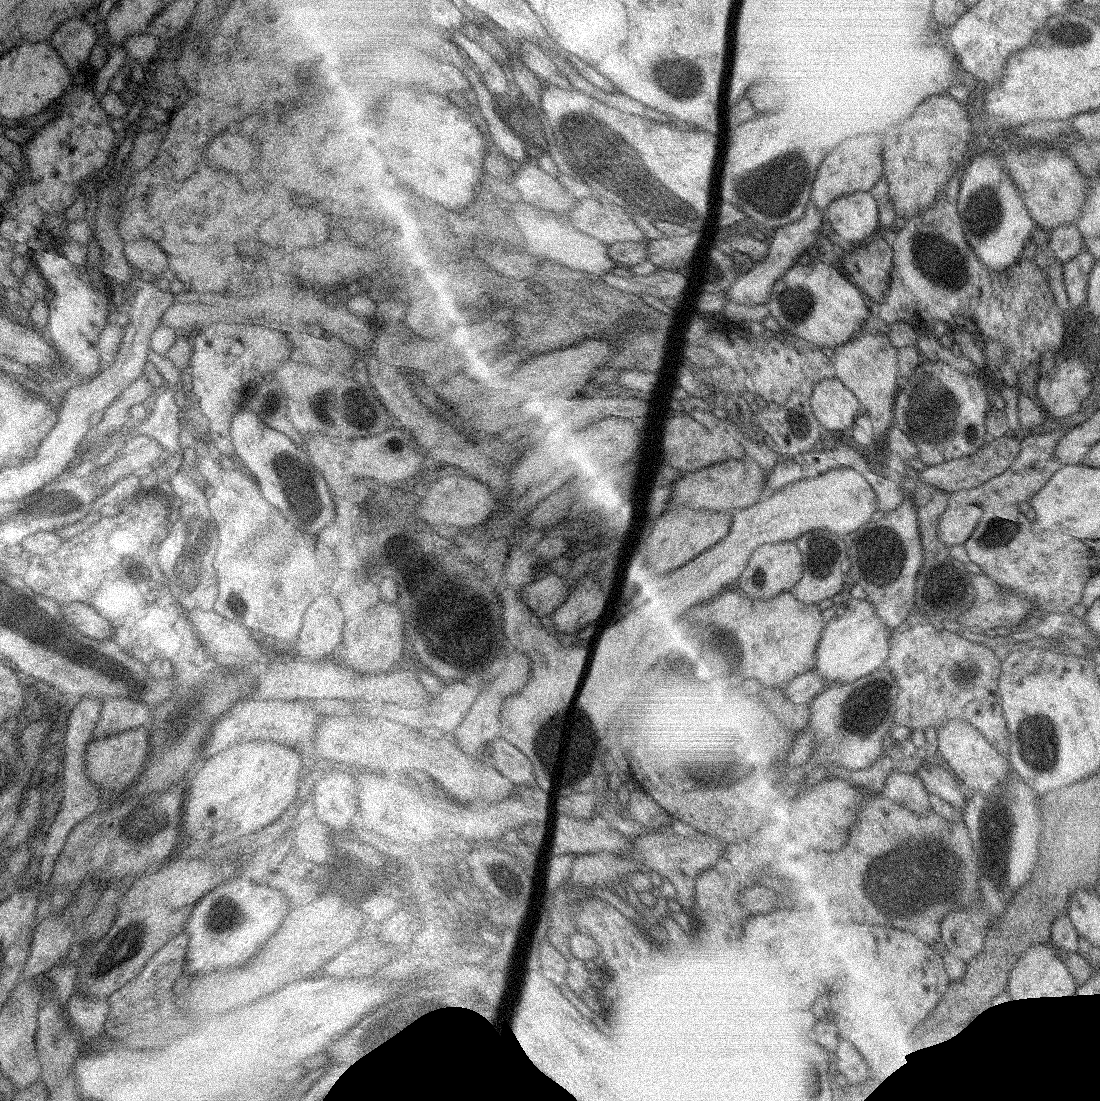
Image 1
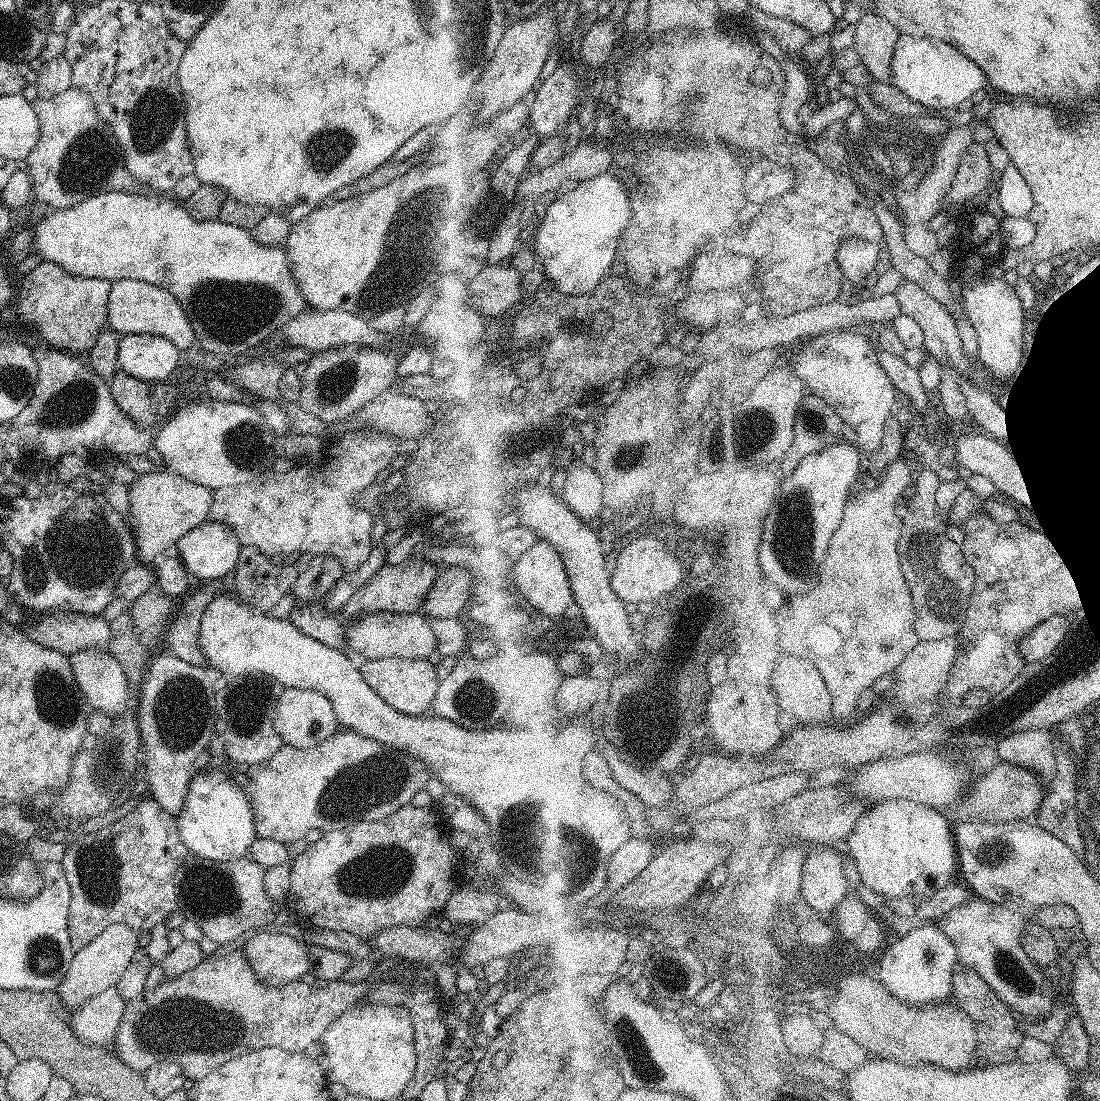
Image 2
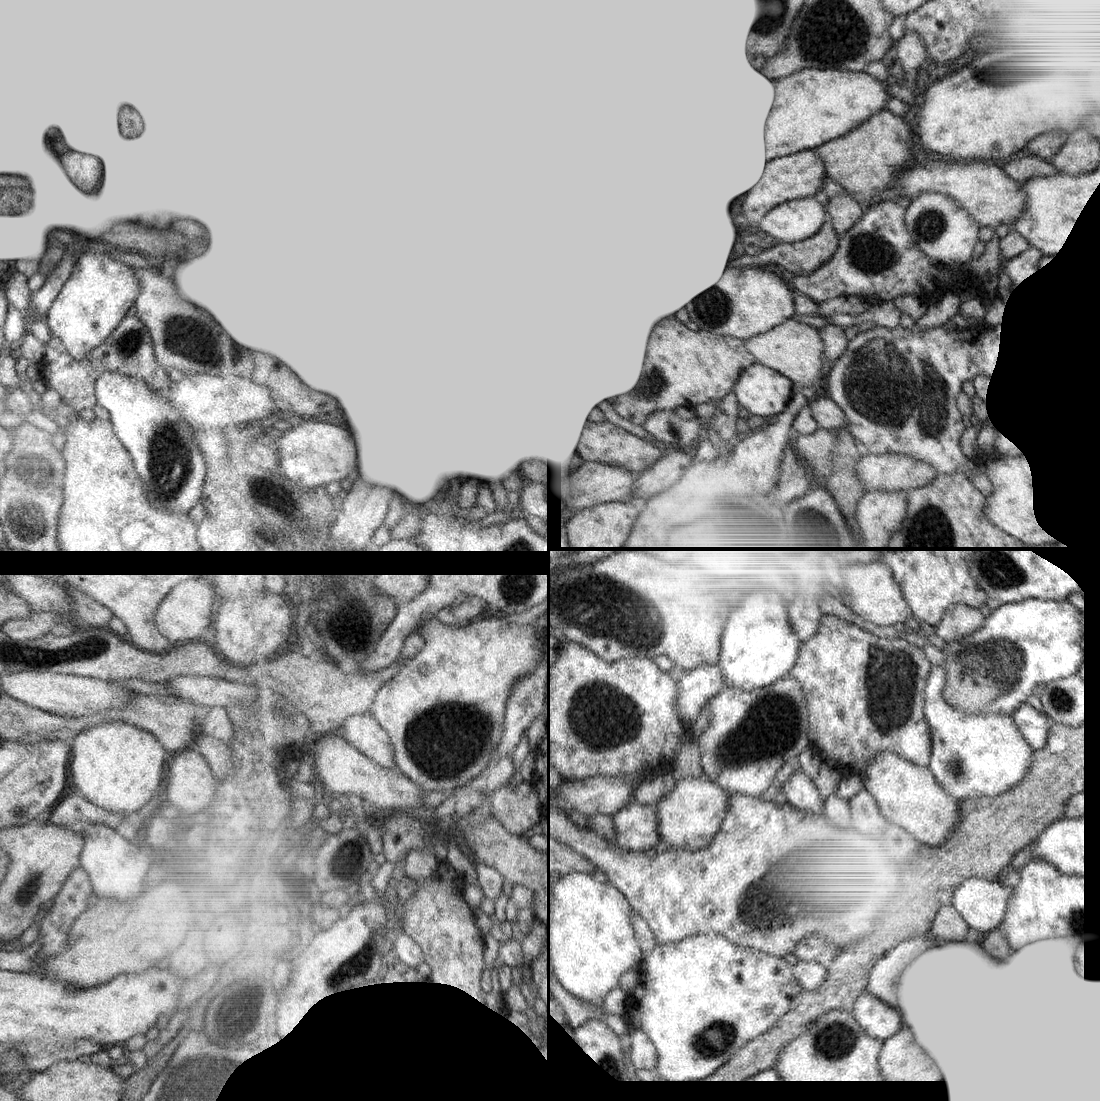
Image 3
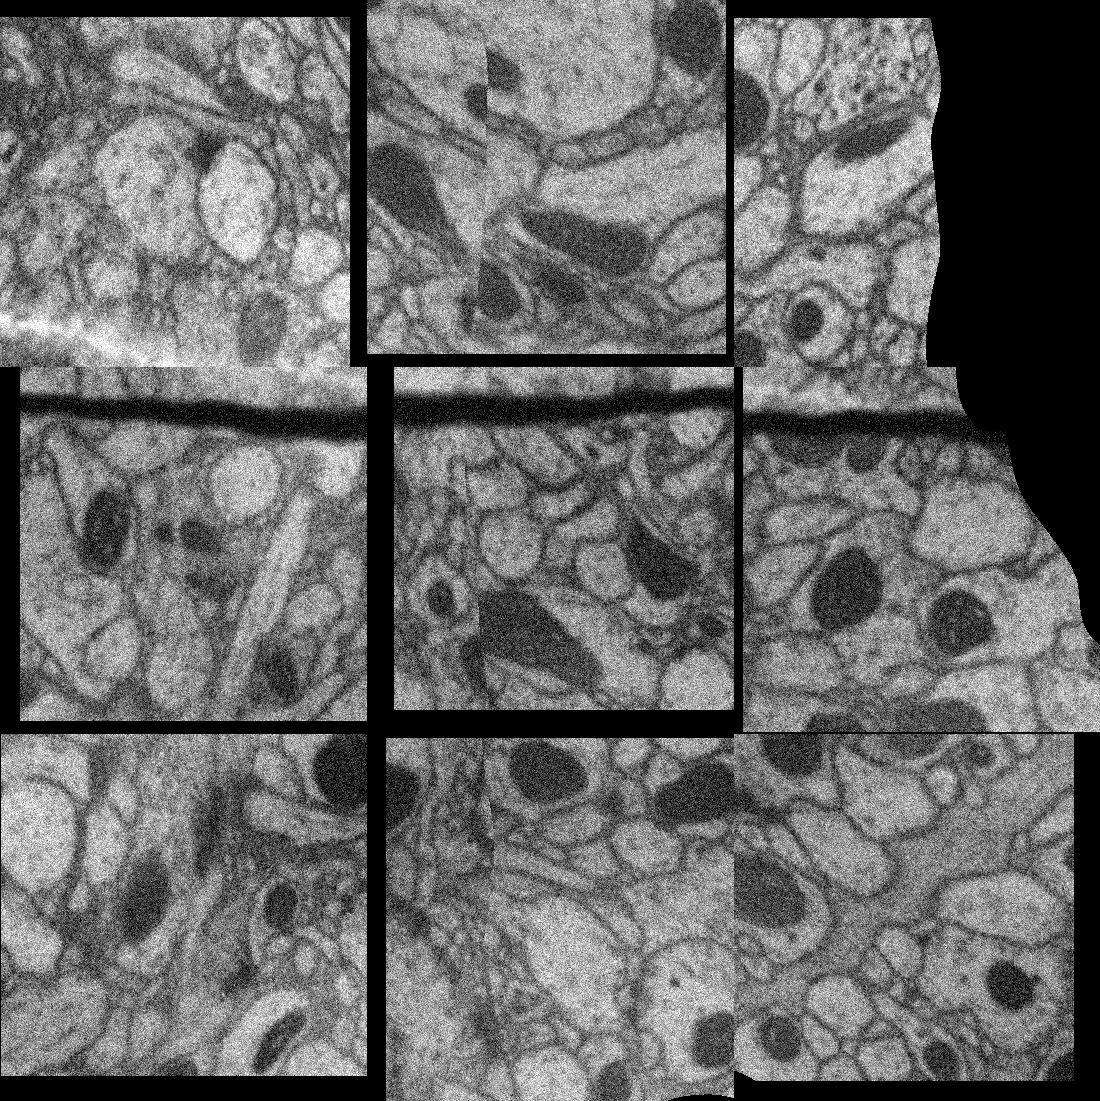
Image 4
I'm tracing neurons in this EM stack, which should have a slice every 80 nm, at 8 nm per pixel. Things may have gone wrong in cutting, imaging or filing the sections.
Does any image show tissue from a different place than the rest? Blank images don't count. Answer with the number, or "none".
none

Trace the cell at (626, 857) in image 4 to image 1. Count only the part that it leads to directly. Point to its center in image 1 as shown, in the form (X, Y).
(827, 816)

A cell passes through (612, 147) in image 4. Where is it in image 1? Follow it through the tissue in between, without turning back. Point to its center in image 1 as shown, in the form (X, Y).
(745, 112)

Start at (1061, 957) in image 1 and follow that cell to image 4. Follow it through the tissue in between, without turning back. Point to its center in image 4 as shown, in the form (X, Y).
(844, 1007)

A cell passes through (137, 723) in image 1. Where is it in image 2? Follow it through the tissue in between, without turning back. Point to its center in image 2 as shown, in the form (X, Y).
(1031, 749)

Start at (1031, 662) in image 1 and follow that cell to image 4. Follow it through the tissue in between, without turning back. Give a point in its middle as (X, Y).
(883, 804)

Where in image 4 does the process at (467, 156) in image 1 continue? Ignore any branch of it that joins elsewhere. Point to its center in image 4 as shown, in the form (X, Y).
(241, 201)

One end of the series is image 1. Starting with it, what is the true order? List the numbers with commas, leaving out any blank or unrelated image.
1, 2, 3, 4

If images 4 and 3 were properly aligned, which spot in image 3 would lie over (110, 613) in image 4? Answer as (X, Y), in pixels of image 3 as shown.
(172, 580)

